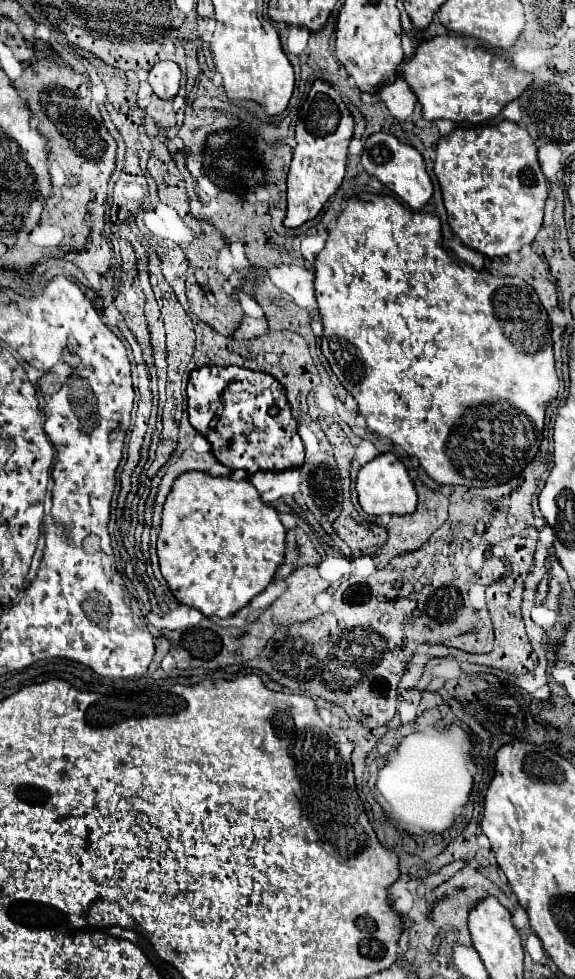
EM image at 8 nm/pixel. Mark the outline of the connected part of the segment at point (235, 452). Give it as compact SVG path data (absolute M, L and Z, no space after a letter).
M202 367L188 381L188 415L192 427L210 443L214 457L230 469L282 471L304 461L296 419L290 413L284 387L272 375L244 367Z

